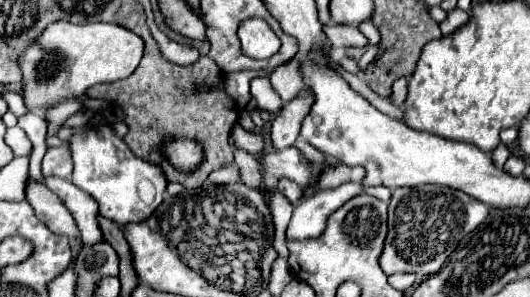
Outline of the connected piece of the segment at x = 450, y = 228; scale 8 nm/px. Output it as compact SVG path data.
M418 185L394 189L388 205L388 237L384 243L384 253L380 257L382 271L386 275L438 273L456 245L468 233L472 233L486 219L486 215L488 205L450 187Z

